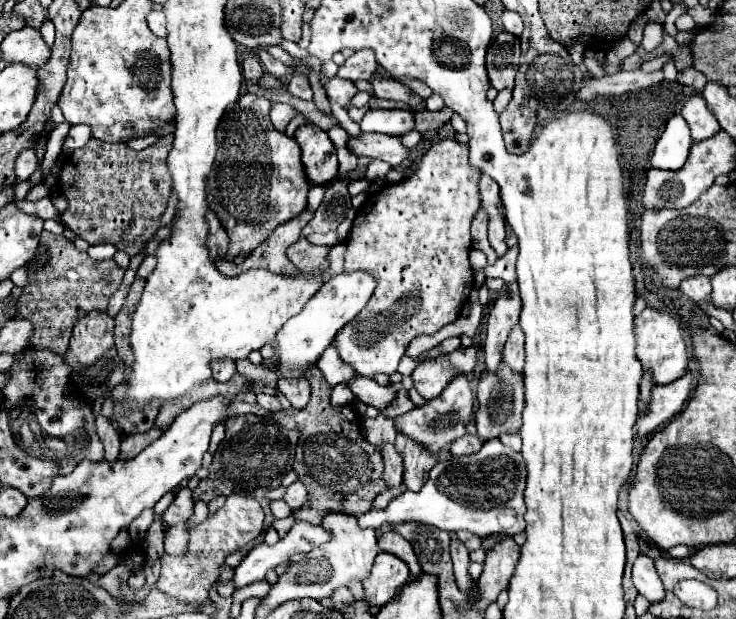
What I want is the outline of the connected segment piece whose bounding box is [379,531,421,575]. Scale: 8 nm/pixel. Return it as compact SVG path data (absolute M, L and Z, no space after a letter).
M397 531L383 533L383 535L379 537L379 549L385 551L385 553L395 555L395 557L399 557L399 559L403 559L403 561L409 565L409 571L411 571L413 575L419 575L419 573L421 573L421 565L419 565L415 553L413 553L409 541L403 539Z

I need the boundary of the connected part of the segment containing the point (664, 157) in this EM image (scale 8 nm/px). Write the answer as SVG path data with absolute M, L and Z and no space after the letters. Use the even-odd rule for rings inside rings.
M673 115L667 121L665 131L653 149L651 167L665 169L665 171L679 171L687 161L691 143L693 141L689 137L687 123L683 121L681 115Z

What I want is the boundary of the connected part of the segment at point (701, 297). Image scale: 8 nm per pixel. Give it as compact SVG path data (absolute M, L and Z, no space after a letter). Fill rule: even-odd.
M691 277L679 287L691 303L711 303L711 283L707 277Z

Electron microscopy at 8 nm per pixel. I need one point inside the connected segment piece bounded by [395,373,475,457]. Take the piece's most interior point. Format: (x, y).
(435, 425)

